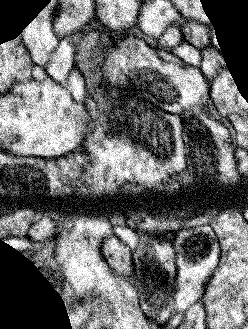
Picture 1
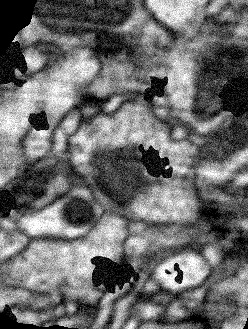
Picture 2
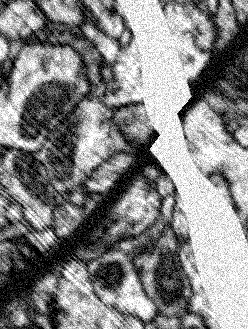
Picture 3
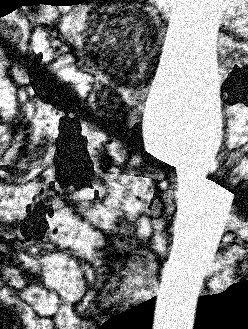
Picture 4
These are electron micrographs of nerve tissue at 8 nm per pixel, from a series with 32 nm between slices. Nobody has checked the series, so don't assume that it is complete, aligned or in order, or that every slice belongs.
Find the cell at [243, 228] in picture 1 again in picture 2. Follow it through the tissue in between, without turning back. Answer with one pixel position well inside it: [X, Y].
[82, 271]

